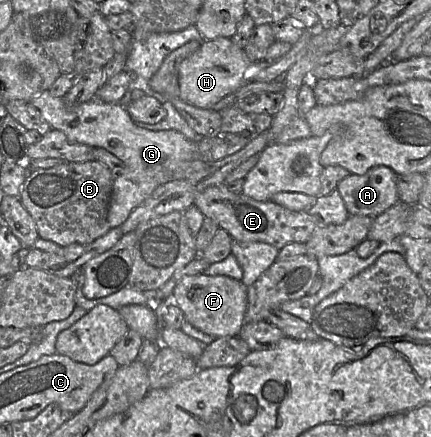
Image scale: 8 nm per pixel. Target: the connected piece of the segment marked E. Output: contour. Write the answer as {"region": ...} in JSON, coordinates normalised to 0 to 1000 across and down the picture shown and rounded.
{"region":[[[522,416],[455,442],[450,469],[478,499],[501,508],[508,524],[529,531],[548,556],[610,554],[650,572],[673,556],[710,556],[735,517],[733,503],[712,483],[677,483],[631,460],[596,460],[561,442],[541,442]]]}

